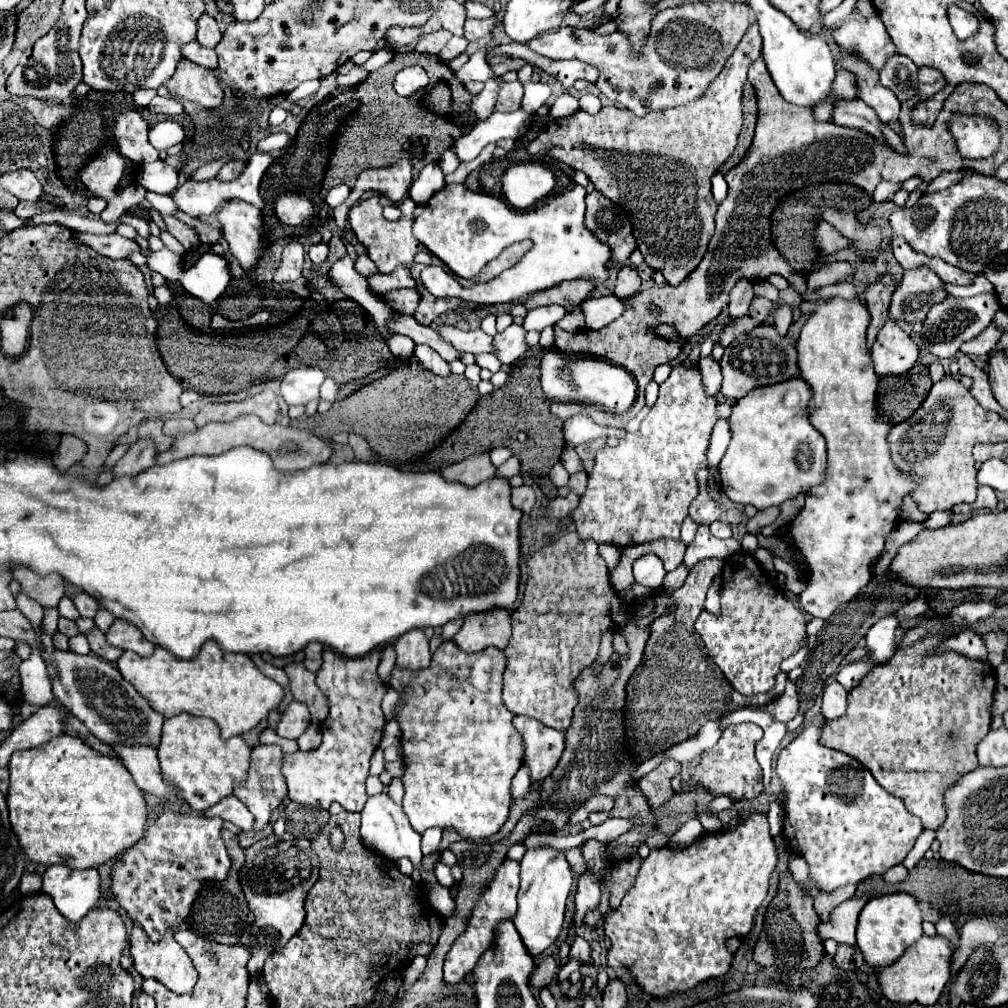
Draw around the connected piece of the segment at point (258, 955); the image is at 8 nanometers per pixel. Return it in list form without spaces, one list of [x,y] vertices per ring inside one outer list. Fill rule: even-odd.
[[[269,836],[247,848],[247,864],[241,870],[241,886],[249,902],[249,910],[255,914],[255,924],[259,928],[275,930],[255,930],[241,938],[241,944],[251,950],[249,972],[259,976],[269,954],[285,946],[305,922],[305,898],[311,886],[319,878],[319,860],[311,850],[311,840],[297,836]]]

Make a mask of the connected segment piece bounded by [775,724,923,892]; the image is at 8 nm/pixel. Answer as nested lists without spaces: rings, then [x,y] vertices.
[[[807,726],[781,750],[777,776],[785,788],[783,836],[791,850],[801,854],[811,870],[811,880],[833,892],[835,888],[869,876],[881,876],[903,862],[913,848],[923,824],[899,798],[877,784],[871,772],[855,758],[819,744],[821,726]]]

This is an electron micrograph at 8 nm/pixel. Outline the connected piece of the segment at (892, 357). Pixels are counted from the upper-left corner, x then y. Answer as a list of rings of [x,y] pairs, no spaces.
[[[887,320],[871,346],[871,356],[879,376],[899,376],[917,362],[919,348],[893,320]]]

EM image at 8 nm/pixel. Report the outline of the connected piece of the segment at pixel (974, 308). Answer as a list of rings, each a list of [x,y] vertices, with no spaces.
[[[979,294],[973,298],[945,298],[941,304],[935,304],[925,324],[925,330],[921,334],[921,346],[931,352],[937,358],[953,358],[959,350],[959,346],[971,338],[975,338],[981,330],[989,326],[993,316],[999,312],[999,302],[995,294]]]

